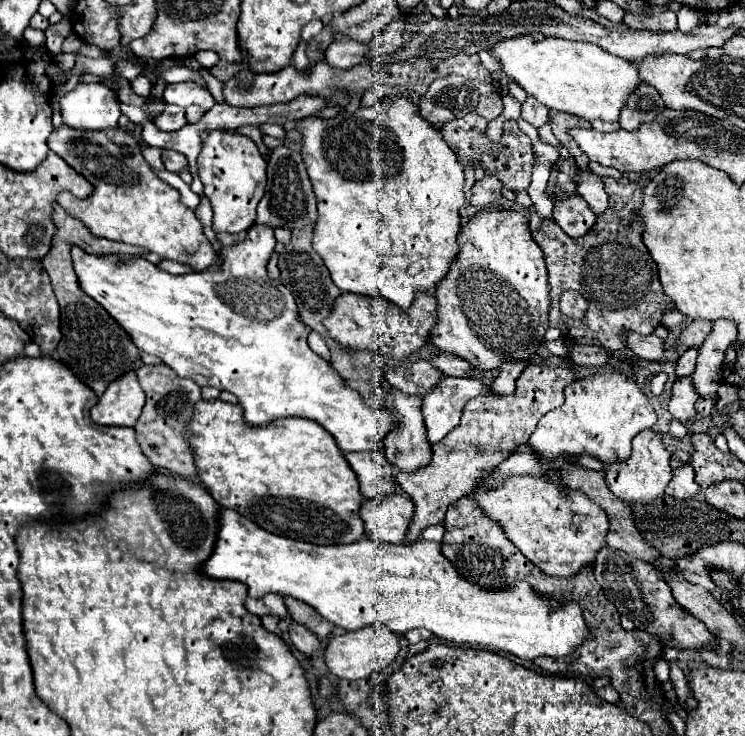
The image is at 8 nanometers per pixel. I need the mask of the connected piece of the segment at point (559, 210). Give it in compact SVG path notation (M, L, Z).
M552 194L552 200L554 200L552 216L570 238L584 236L592 228L596 214L590 212L590 206L580 196Z

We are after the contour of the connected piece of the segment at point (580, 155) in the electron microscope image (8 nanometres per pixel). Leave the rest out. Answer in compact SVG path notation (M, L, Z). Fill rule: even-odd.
M550 112L550 126L554 136L560 140L560 144L564 148L568 148L568 152L572 154L572 158L576 160L576 164L582 170L588 170L588 158L586 154L578 148L578 144L572 140L572 136L568 134L570 128L590 128L590 122L586 118L580 116L570 116L566 112Z

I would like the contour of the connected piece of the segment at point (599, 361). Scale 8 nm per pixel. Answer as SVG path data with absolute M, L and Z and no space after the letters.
M574 344L570 346L568 360L578 366L602 366L608 364L608 350L602 346L588 346L588 344Z

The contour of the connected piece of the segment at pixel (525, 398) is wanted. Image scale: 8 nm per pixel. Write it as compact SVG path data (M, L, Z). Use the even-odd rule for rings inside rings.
M530 364L522 376L516 380L516 390L514 394L510 396L496 396L496 394L490 394L490 396L478 396L474 400L470 400L464 408L462 408L462 420L460 424L448 434L444 436L438 444L432 446L432 460L428 466L420 468L420 470L414 470L414 472L398 472L396 474L396 482L400 484L400 488L412 498L414 502L414 516L412 516L412 522L408 526L408 532L406 532L406 540L404 544L412 544L420 538L420 532L426 528L426 526L432 526L432 524L440 524L444 520L444 514L448 510L450 504L454 504L456 500L460 500L462 496L470 494L476 480L482 478L484 474L488 474L490 470L494 470L502 460L506 460L518 446L526 444L536 428L536 422L550 410L562 406L564 402L564 386L570 384L572 380L576 380L574 372L568 370L568 368L562 368L562 366L548 366L548 364Z

